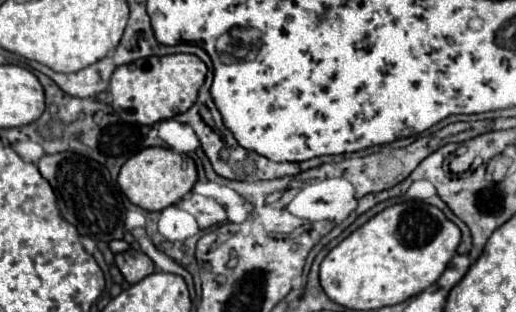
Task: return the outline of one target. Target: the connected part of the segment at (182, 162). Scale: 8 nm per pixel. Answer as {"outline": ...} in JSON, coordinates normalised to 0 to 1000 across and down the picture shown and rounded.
{"outline":[[[289,471],[258,497],[231,548],[231,599],[246,638],[281,676],[316,676],[355,638],[382,580],[382,542],[370,503],[347,497],[320,471]]]}

